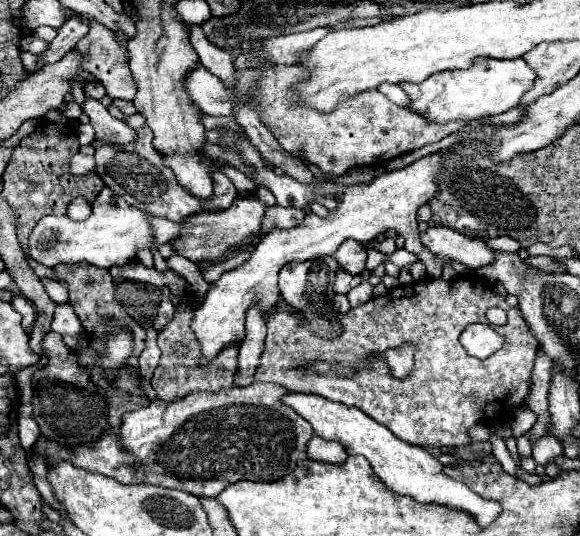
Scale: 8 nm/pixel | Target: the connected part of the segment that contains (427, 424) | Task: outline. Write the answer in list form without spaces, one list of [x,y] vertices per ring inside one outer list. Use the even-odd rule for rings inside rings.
[[[426,277],[422,281],[416,281],[412,285],[402,285],[392,291],[388,291],[382,297],[376,297],[360,307],[354,307],[346,313],[336,313],[336,325],[338,325],[338,337],[322,339],[314,331],[310,331],[308,321],[304,315],[296,309],[278,309],[272,313],[266,321],[268,335],[264,353],[260,355],[260,367],[256,369],[256,381],[272,381],[288,387],[290,391],[298,393],[316,393],[332,401],[340,401],[344,405],[358,407],[378,423],[386,425],[398,439],[408,441],[410,445],[432,445],[432,447],[460,447],[472,443],[468,429],[476,423],[488,423],[492,419],[504,417],[504,411],[512,409],[526,409],[528,407],[528,395],[532,387],[532,367],[536,361],[538,343],[532,337],[528,324],[520,315],[518,307],[510,307],[502,295],[498,295],[488,281],[480,277],[458,277],[454,281],[444,281]],[[490,307],[500,307],[508,313],[508,323],[502,327],[494,327],[500,335],[506,337],[506,345],[502,351],[490,355],[490,359],[474,359],[466,355],[464,347],[460,345],[458,337],[470,323],[488,323],[486,311]],[[404,341],[410,341],[416,345],[414,355],[414,369],[412,375],[404,381],[392,379],[388,375],[388,367],[380,361],[368,363],[368,355],[386,351],[390,347],[398,347]],[[310,361],[328,361],[328,363],[344,363],[358,369],[358,375],[350,381],[328,381],[328,375],[308,375],[302,371],[304,363]]]

